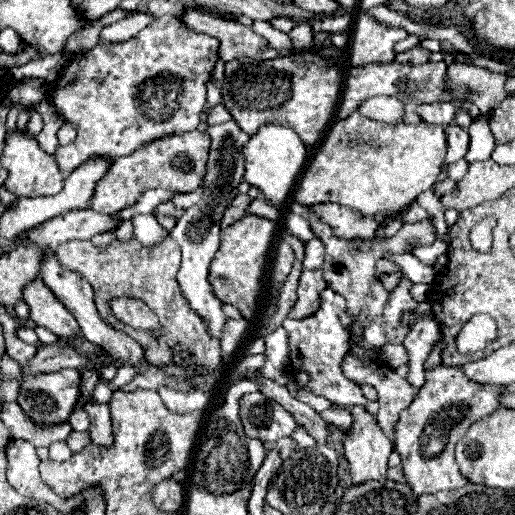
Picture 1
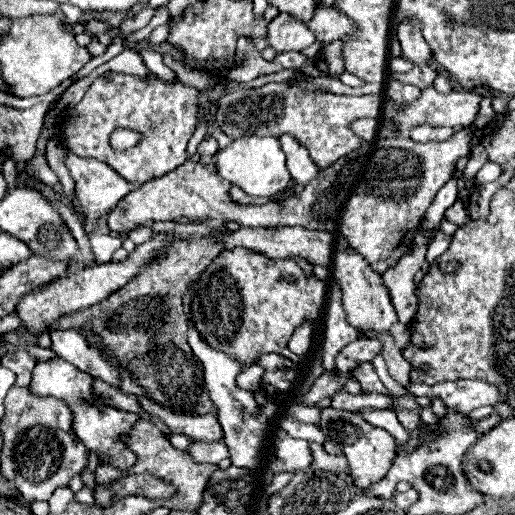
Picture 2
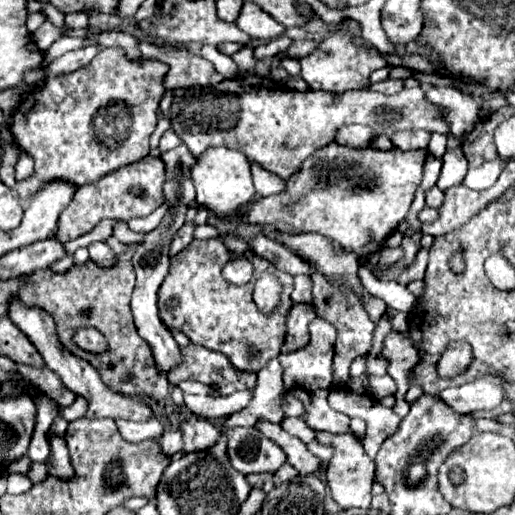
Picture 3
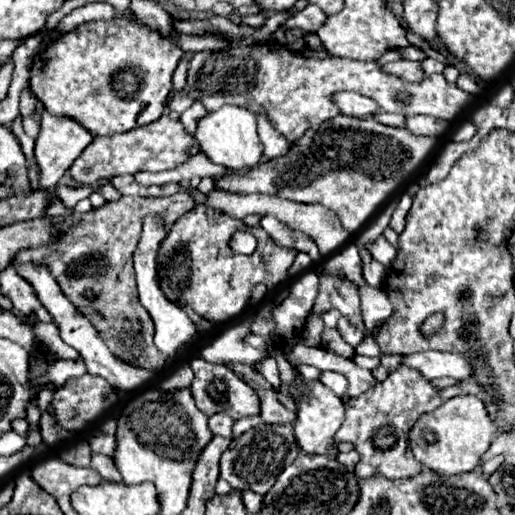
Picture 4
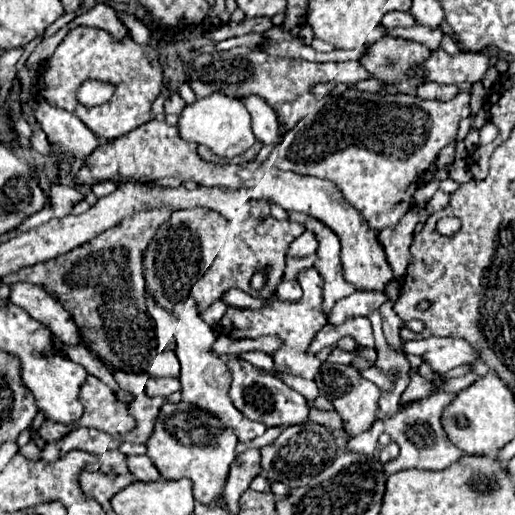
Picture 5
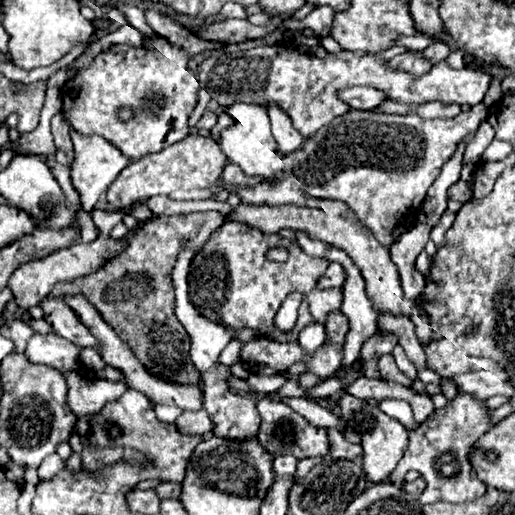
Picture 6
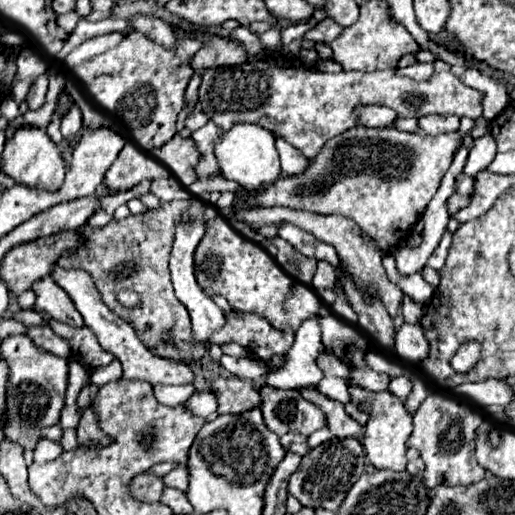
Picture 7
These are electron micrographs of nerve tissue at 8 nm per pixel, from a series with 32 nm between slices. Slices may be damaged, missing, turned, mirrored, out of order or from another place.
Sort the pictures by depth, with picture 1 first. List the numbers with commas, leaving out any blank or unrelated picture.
1, 3, 7, 4, 6, 2, 5

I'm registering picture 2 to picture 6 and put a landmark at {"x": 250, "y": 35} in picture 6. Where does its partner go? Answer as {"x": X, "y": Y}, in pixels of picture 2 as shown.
{"x": 263, "y": 70}

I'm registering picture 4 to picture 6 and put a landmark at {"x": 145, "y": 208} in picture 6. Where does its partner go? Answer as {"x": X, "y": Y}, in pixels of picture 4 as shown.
{"x": 111, "y": 187}

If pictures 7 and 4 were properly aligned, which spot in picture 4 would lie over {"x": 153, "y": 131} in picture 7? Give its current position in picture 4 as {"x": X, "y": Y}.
{"x": 141, "y": 108}

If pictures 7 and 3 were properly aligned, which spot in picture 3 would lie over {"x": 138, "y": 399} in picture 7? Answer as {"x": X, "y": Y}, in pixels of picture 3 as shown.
{"x": 104, "y": 437}

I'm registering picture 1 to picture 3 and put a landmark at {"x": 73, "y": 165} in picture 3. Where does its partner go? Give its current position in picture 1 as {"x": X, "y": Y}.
{"x": 116, "y": 136}

